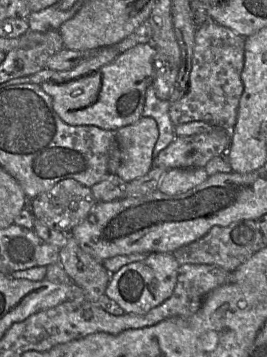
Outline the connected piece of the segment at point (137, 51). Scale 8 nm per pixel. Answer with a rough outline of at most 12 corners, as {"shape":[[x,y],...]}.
{"shape":[[153,45],[99,70],[42,83],[67,124],[105,130],[142,117]]}

